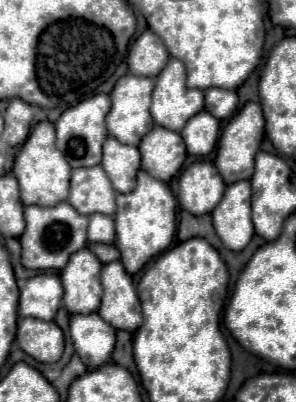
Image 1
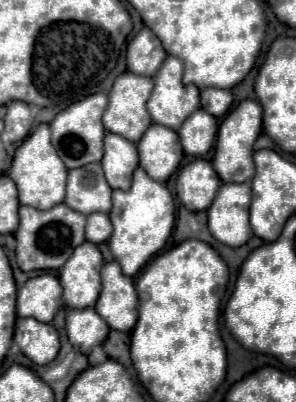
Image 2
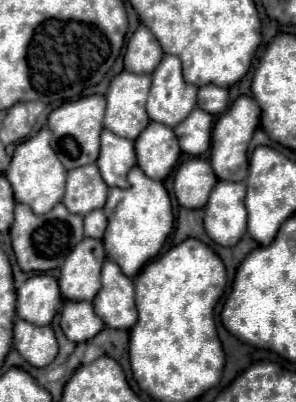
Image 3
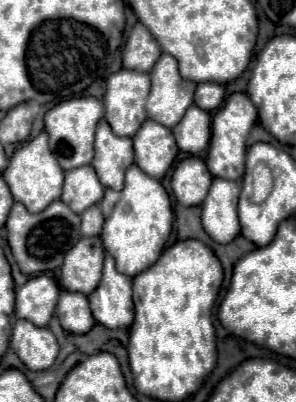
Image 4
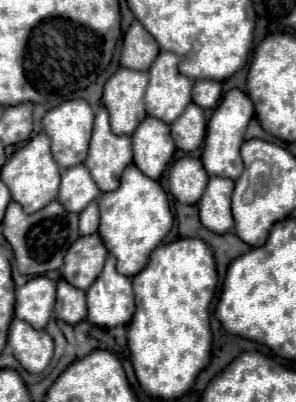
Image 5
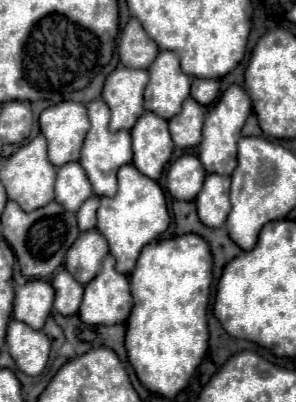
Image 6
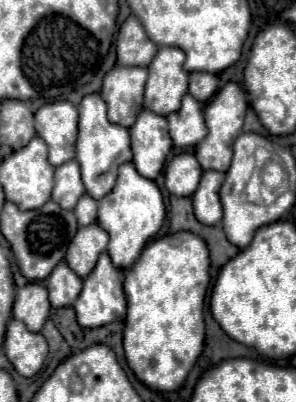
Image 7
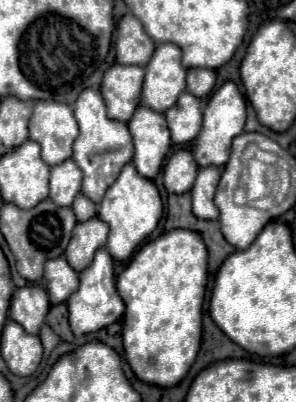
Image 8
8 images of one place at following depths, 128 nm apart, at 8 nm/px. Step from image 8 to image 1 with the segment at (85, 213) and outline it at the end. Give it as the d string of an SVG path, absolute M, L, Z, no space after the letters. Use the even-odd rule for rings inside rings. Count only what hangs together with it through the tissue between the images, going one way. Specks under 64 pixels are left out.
M104 214L90 216L90 226L88 226L88 242L104 242L104 244L114 244L116 232L114 232L114 220Z

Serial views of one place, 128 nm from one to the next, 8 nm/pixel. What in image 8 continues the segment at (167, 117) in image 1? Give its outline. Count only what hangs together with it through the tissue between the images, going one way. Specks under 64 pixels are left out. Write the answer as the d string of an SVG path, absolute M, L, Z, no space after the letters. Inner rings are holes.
M158 44L146 64L142 104L154 112L166 112L186 90L186 68L180 64L180 56L176 44Z

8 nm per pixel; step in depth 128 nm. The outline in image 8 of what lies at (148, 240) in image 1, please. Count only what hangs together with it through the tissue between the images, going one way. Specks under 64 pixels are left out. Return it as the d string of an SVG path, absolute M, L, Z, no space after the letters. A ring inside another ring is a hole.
M126 164L118 180L104 194L104 200L98 206L98 216L110 226L108 244L106 244L110 256L114 260L128 260L162 218L162 200L158 188L154 186L152 180L140 176L132 164Z

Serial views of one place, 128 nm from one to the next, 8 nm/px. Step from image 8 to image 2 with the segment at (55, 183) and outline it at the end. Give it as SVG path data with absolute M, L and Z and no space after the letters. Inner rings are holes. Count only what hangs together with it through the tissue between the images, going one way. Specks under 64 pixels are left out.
M86 164L68 172L66 200L72 210L88 216L92 212L110 212L112 188L108 186L100 164Z

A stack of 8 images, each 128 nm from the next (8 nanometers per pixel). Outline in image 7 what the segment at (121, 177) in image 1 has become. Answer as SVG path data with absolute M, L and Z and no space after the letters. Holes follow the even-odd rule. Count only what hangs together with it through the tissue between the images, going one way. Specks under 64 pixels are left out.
M88 94L82 98L80 106L80 120L78 120L78 140L76 140L76 160L82 170L82 182L86 188L86 194L90 194L94 200L100 200L106 196L118 174L118 166L132 160L132 150L128 144L128 128L110 124L106 118L106 104L100 100L100 94Z

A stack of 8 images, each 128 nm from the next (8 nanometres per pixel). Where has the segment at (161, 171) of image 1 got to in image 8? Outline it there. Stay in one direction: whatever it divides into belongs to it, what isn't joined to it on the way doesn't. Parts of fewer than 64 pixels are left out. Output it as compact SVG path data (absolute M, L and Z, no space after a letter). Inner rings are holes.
M140 106L128 122L128 128L134 140L132 164L140 176L152 180L160 172L164 156L170 150L170 128L166 118L146 106Z

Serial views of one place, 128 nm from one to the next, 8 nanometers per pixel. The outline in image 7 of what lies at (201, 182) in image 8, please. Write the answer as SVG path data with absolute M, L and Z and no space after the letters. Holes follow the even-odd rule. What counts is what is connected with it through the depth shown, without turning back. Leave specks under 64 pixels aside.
M206 170L200 180L200 186L192 194L194 214L202 224L218 224L218 220L222 220L222 204L218 200L222 182L224 182L222 172Z

